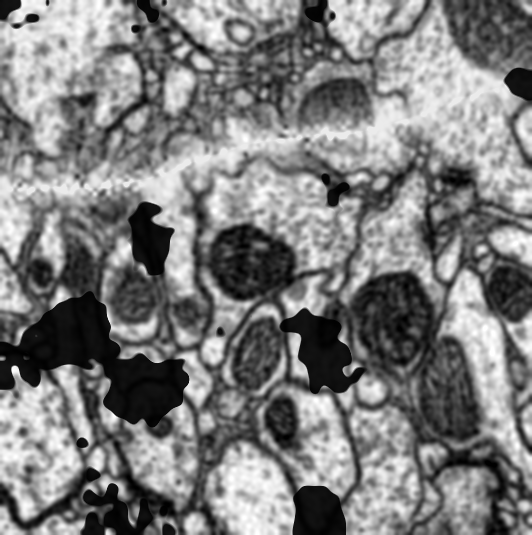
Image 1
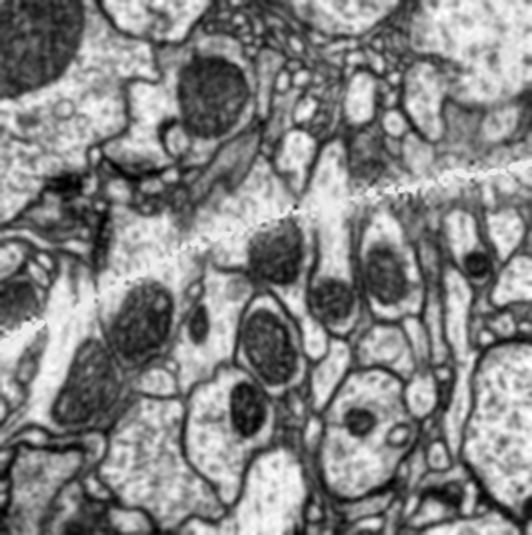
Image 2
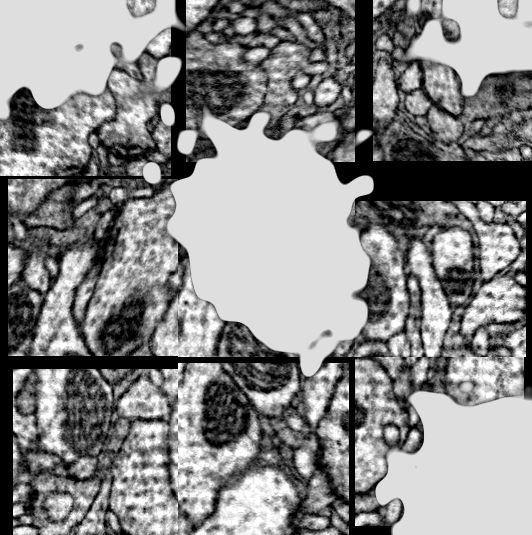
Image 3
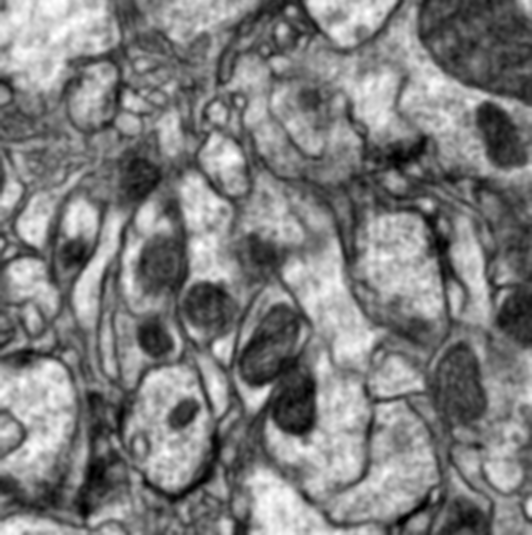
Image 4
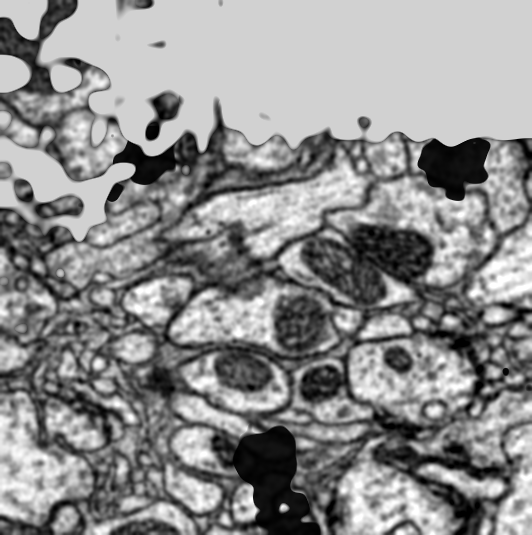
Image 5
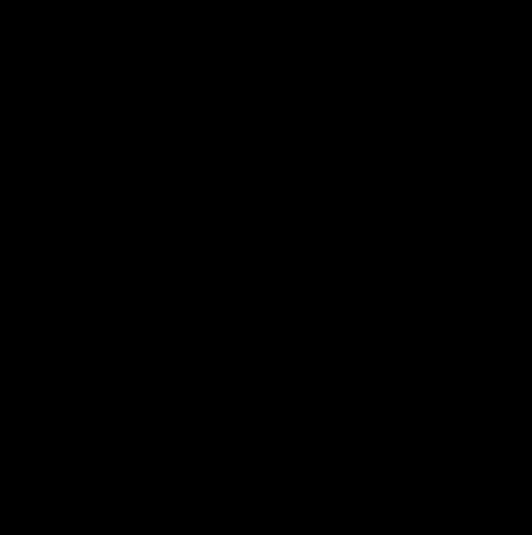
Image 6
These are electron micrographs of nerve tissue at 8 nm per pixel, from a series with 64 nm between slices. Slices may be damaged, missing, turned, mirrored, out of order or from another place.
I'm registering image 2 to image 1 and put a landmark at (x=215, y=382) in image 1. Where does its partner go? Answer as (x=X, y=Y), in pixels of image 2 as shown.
(x=310, y=374)

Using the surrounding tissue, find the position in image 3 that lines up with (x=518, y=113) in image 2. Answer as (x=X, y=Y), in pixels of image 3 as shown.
(x=524, y=83)

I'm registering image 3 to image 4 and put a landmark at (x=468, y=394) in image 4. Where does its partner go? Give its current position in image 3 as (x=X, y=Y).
(x=78, y=422)

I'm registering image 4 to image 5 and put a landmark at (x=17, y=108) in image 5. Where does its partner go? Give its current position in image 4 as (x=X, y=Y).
(x=401, y=6)

